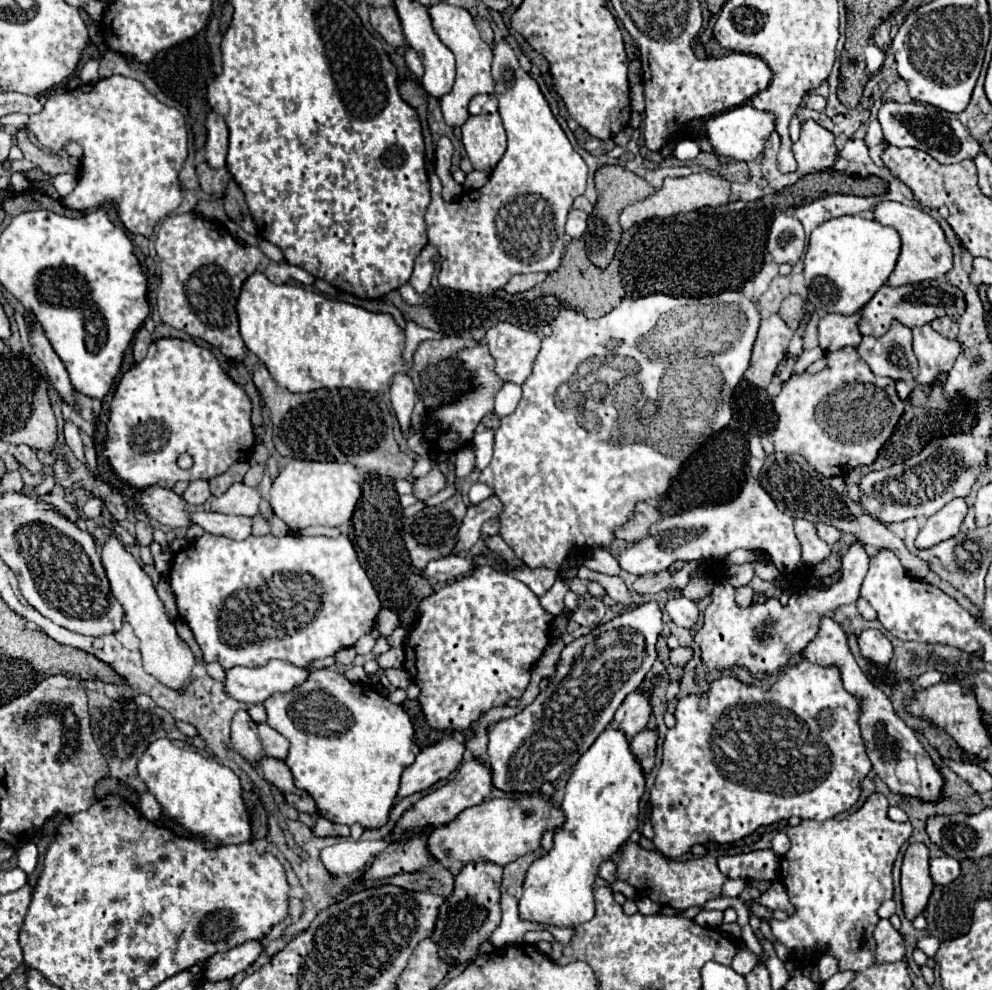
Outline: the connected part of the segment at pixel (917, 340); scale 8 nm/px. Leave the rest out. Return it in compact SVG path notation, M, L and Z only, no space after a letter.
M930 324L912 328L914 354L920 364L916 384L932 384L940 372L948 372L960 354L960 344L932 330Z

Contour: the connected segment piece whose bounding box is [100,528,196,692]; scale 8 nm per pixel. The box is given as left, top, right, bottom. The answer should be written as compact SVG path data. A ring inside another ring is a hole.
M102 528L102 530L106 534L106 542L102 546L100 556L104 562L112 592L116 594L118 602L124 606L126 618L128 618L134 634L140 638L140 652L142 652L142 660L144 660L144 670L148 674L152 674L154 678L158 678L164 686L168 686L176 692L184 692L184 688L192 680L192 676L190 676L192 666L196 664L190 646L176 634L174 624L166 618L164 604L160 602L160 598L152 586L152 580L138 566L134 556L112 536L112 530L108 530L108 528Z

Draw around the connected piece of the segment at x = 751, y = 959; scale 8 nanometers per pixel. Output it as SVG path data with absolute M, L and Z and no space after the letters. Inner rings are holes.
M740 942L740 946L738 946L738 952L736 952L736 956L732 958L732 968L738 972L738 974L748 974L748 970L752 970L752 966L756 966L756 962L758 962L758 956L744 944L744 942Z

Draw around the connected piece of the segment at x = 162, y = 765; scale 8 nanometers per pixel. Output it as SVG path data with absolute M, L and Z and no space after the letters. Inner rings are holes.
M168 738L154 740L138 760L138 776L146 790L158 800L162 820L176 822L190 834L202 836L206 848L252 840L250 818L242 800L238 776L230 768L218 764L206 750Z

